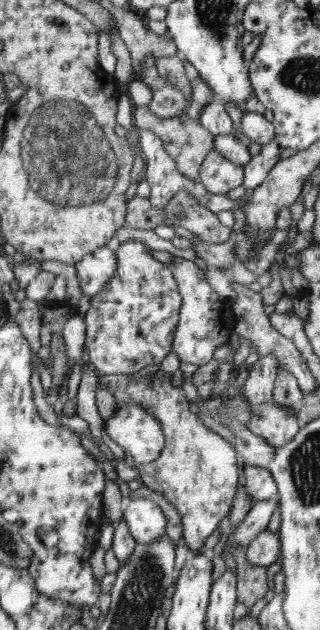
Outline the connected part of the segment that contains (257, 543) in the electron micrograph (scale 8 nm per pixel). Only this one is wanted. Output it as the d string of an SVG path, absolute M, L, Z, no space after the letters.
M262 529L246 550L250 566L268 568L272 563L276 563L278 551L281 550L279 534L270 529Z

